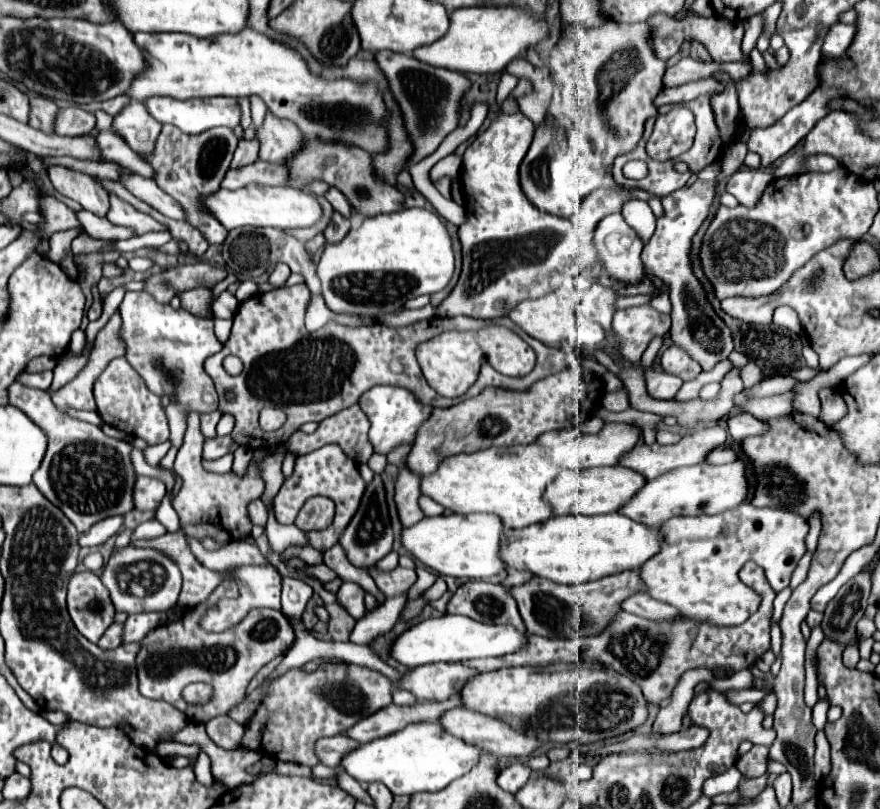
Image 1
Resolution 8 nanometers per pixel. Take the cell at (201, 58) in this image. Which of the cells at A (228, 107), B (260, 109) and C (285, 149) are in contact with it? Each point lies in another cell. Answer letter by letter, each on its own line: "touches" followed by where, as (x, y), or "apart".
A: touches (190, 98)
B: touches (261, 98)
C: touches (288, 119)

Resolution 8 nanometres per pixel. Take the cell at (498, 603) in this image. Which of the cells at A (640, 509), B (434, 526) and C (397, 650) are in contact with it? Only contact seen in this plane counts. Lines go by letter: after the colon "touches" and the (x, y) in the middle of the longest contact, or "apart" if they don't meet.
A: apart
B: touches (477, 579)
C: touches (486, 622)

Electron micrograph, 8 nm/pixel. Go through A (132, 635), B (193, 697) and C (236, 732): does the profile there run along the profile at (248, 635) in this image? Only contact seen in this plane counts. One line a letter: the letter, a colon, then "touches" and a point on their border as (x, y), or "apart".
A: touches (150, 630)
B: touches (196, 682)
C: touches (215, 716)

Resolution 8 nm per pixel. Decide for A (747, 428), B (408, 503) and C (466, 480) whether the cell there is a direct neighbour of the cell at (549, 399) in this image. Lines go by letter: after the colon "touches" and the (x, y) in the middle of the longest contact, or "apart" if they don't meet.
A: apart
B: touches (411, 470)
C: touches (474, 452)

